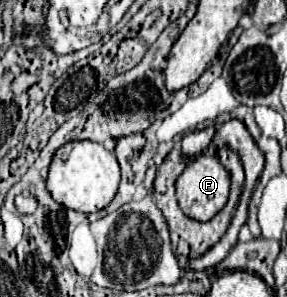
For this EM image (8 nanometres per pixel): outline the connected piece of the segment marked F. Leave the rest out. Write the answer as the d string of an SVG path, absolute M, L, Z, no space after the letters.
M201 154L195 160L191 160L189 166L185 168L185 172L177 178L177 200L179 200L179 206L185 212L185 216L189 216L197 222L207 222L215 214L219 214L229 198L229 180L231 180L229 172L223 168L223 164L219 162L217 156Z

